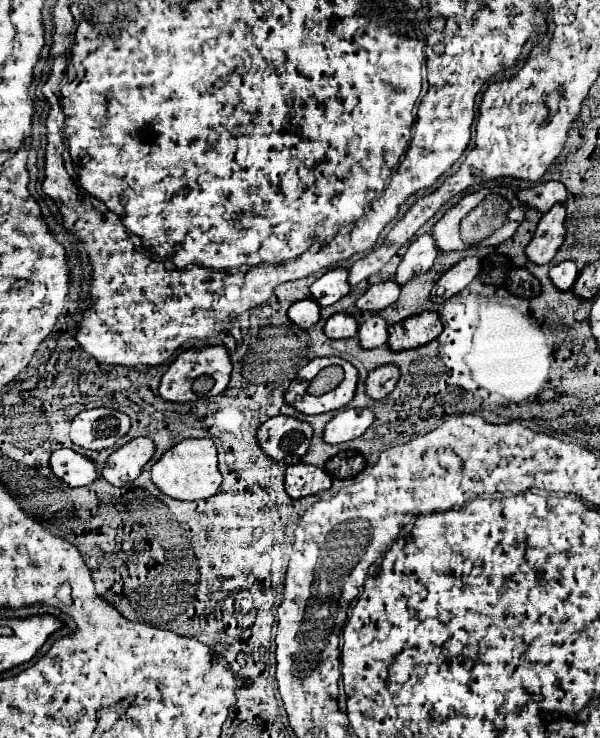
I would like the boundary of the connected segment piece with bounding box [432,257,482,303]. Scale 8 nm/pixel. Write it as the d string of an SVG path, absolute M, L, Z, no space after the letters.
M466 257L460 259L454 267L442 273L442 277L436 281L432 289L432 301L442 303L450 299L452 295L460 293L466 285L470 285L482 271L482 261L480 257Z

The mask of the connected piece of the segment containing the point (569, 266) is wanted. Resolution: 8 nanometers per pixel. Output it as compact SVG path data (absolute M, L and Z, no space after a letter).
M574 259L560 261L550 269L550 279L558 289L570 289L578 277L578 265Z

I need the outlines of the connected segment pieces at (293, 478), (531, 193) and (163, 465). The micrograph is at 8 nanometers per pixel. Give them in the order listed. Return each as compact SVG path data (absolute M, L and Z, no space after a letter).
M296 463L286 469L284 487L292 499L300 499L300 497L324 491L324 489L330 489L332 477L328 477L328 473L324 473L324 469L316 465Z
M544 181L518 191L518 199L522 203L538 207L542 213L550 211L554 203L564 203L566 197L568 197L566 185L562 185L560 181Z
M184 439L162 455L162 459L152 467L154 485L168 497L180 501L196 501L212 497L220 483L222 473L218 471L218 453L212 439Z

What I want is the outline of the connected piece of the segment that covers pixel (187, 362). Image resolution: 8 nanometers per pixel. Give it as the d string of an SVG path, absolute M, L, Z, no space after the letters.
M208 345L202 349L186 349L182 351L170 365L170 369L164 373L162 381L160 381L160 395L166 401L176 401L176 403L184 403L184 401L196 401L198 395L192 391L192 383L196 377L208 373L214 377L214 387L210 389L208 397L214 397L218 393L222 393L230 381L230 371L232 371L232 359L230 359L230 351L224 345Z

